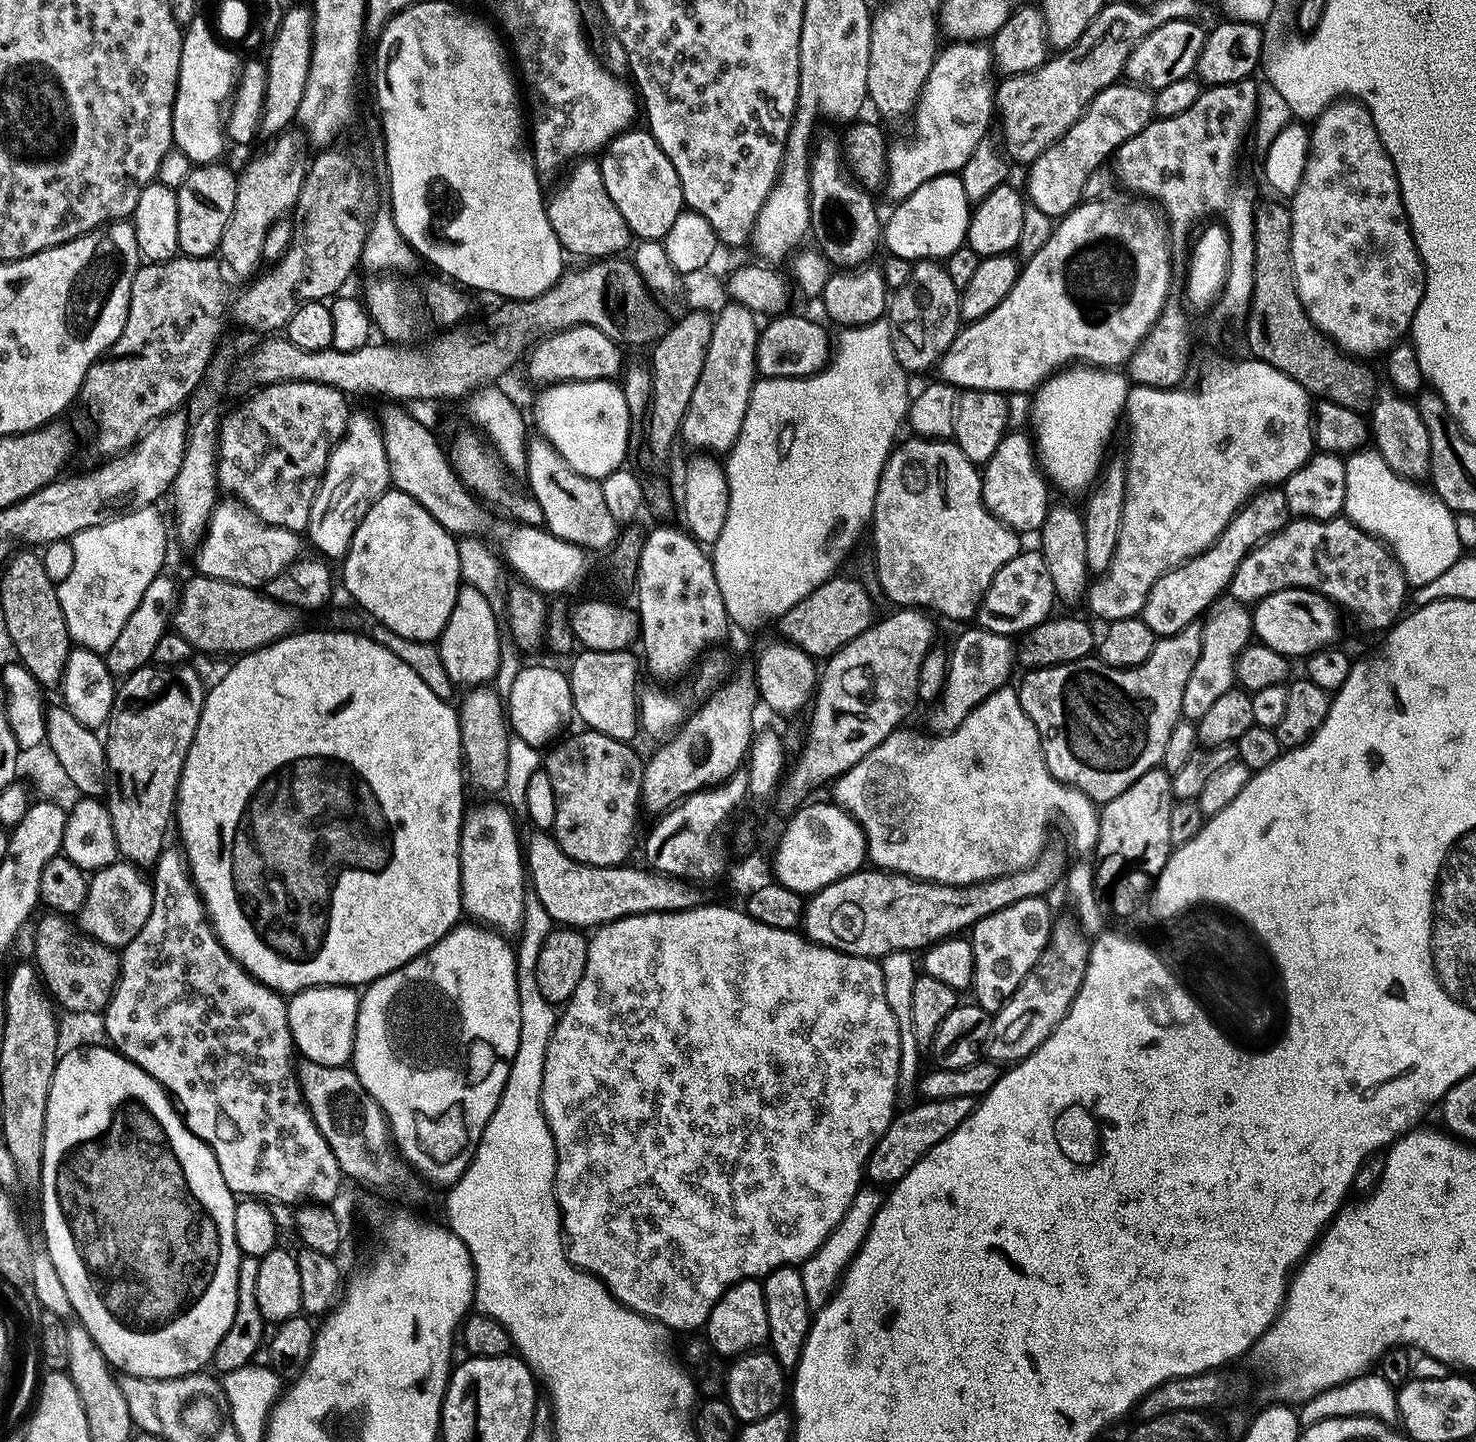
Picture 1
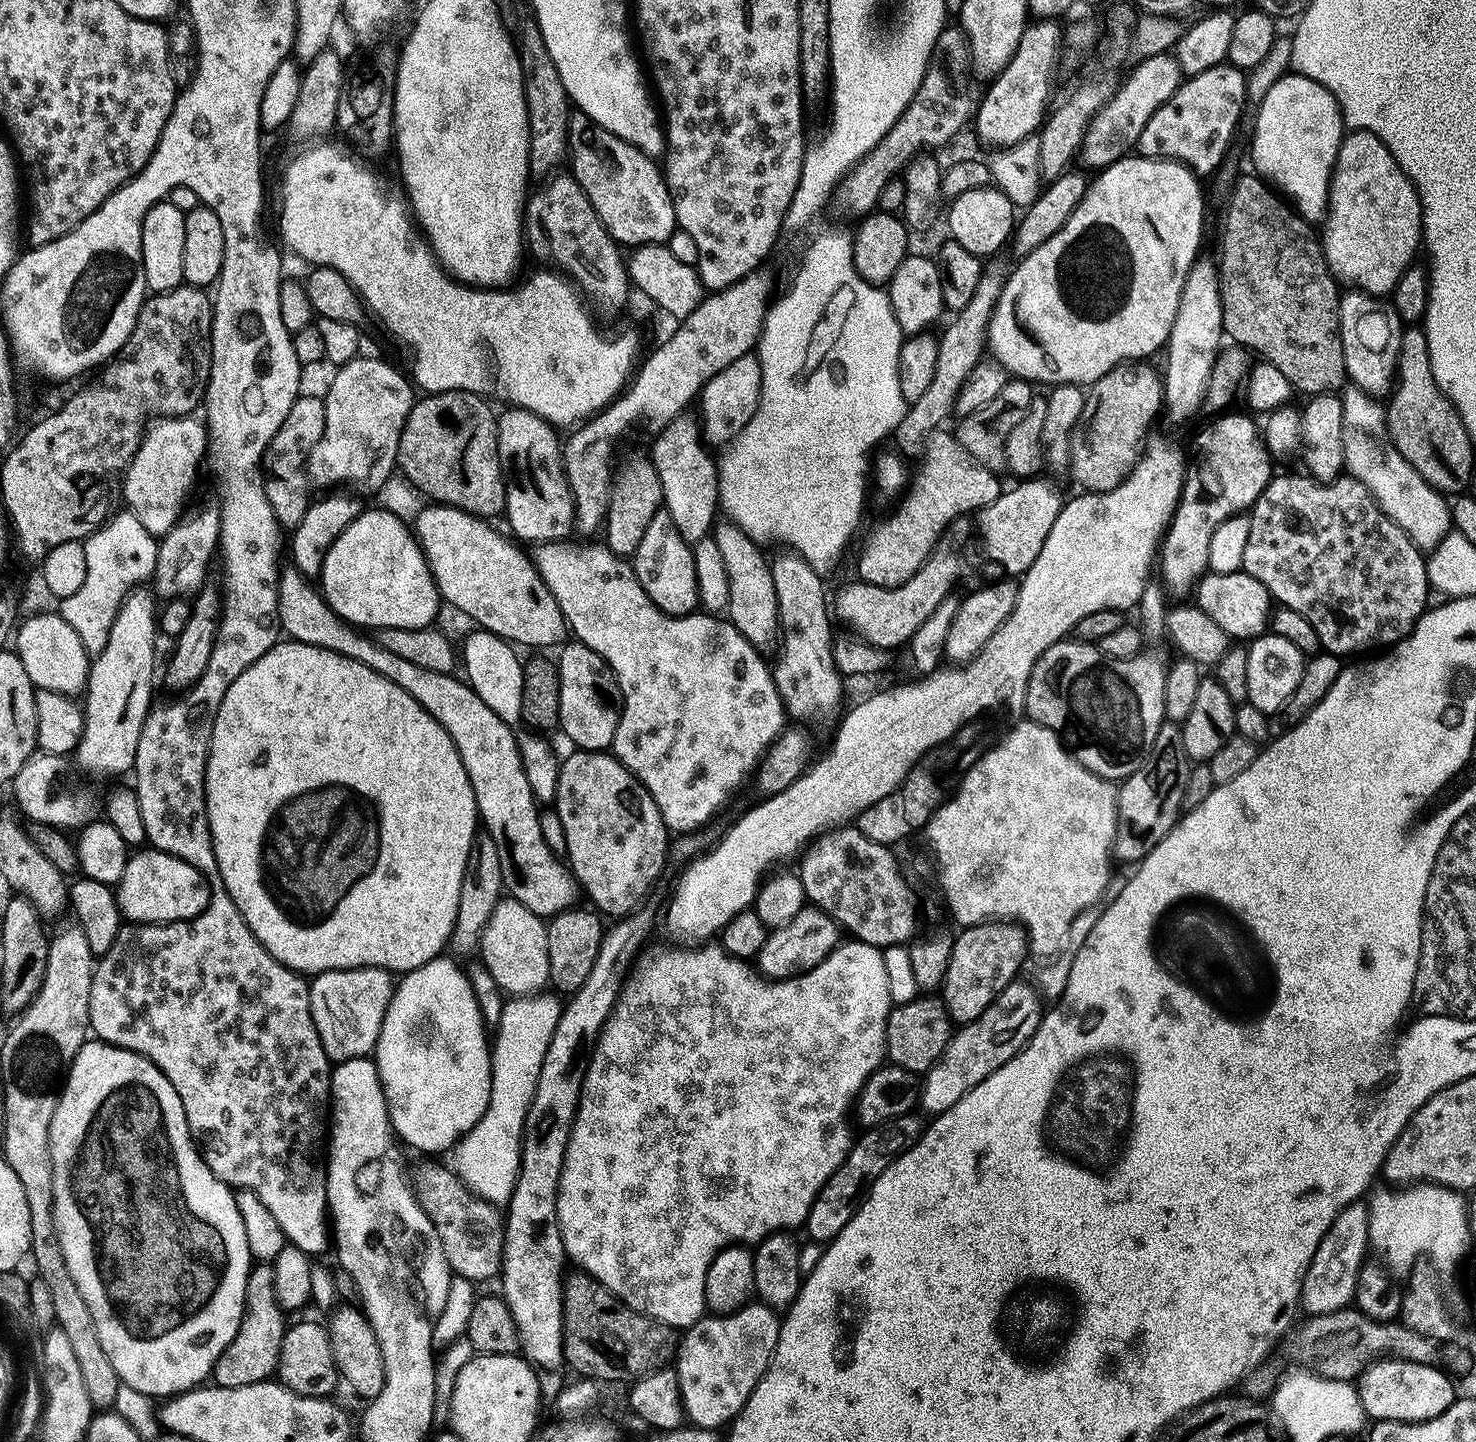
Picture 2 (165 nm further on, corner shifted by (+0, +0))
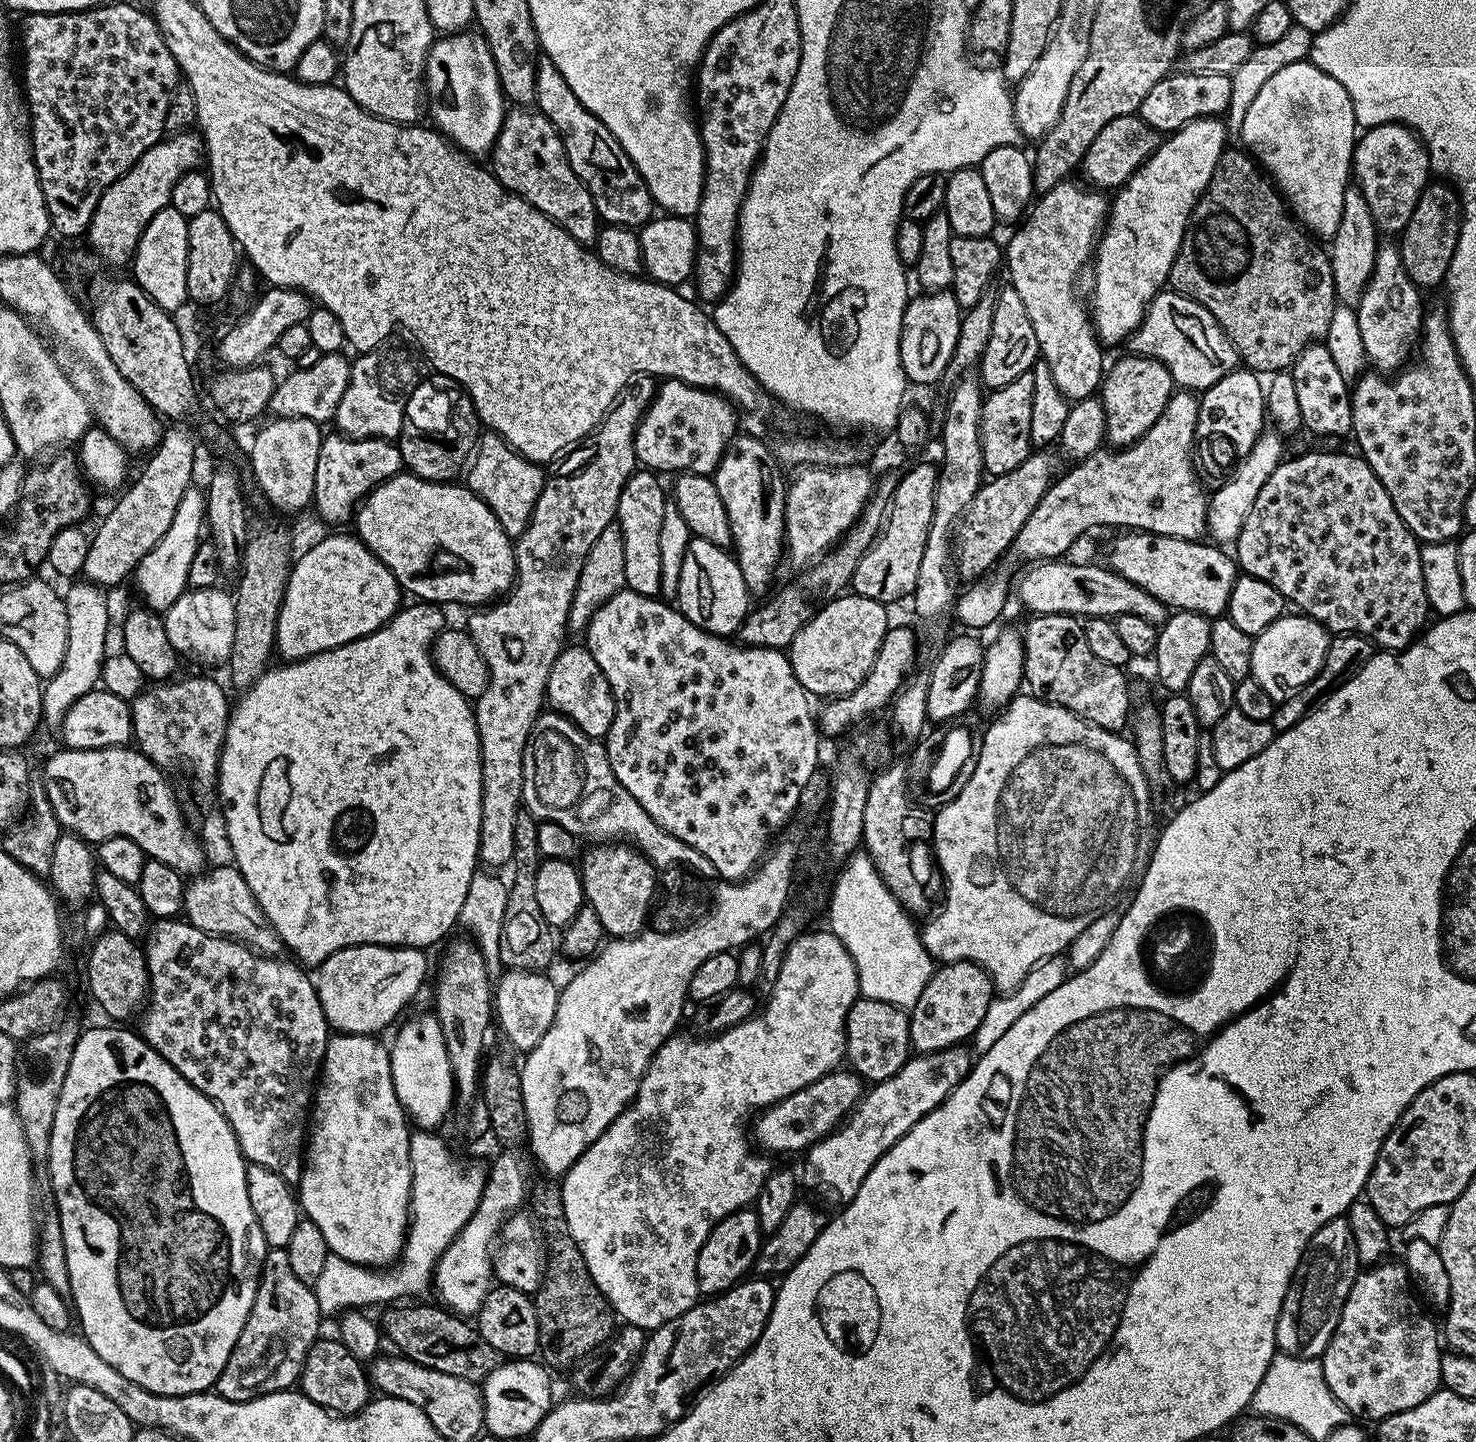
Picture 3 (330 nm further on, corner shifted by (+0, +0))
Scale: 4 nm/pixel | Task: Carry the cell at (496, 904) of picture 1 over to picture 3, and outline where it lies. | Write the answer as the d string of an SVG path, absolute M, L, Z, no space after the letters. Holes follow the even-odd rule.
M508 970L494 984L494 1020L500 1023L504 1036L520 1051L527 1054L538 1042L542 1034L550 1030L554 1022L554 1010L558 1010L558 984L543 971Z

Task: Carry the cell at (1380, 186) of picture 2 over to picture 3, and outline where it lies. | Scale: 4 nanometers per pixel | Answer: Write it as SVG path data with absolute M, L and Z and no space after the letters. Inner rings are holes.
M1383 124L1367 129L1357 139L1356 149L1352 151L1352 170L1355 187L1366 198L1370 214L1381 233L1404 231L1418 198L1430 183L1428 151L1419 136L1405 124Z

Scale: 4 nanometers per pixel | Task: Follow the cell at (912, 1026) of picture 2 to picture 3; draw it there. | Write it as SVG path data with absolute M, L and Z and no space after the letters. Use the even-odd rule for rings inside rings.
M856 999L846 1020L846 1038L847 1063L852 1063L849 1065L856 1075L868 1082L879 1082L898 1074L914 1052L910 1040L909 1013L897 1004L881 1000Z

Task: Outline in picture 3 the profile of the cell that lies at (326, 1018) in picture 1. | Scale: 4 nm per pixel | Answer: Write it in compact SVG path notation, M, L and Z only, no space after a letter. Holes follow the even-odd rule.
M377 944L350 946L330 954L330 958L322 961L314 972L316 993L322 1002L329 1029L340 1034L376 1036L387 1024L395 1025L401 1019L400 1011L419 994L428 976L428 960L424 956L427 955L422 948L391 948Z

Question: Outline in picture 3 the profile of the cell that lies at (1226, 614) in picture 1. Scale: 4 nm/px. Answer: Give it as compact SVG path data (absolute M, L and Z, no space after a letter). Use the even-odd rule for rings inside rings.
M1277 431L1261 432L1258 441L1251 447L1250 454L1241 457L1238 462L1240 464L1235 468L1231 478L1217 490L1215 495L1211 495L1207 510L1206 532L1213 543L1220 546L1235 543L1241 532L1242 523L1246 520L1247 514L1250 514L1250 509L1254 506L1259 491L1284 458L1282 441L1284 441L1283 437Z

